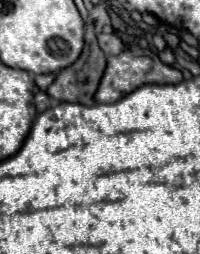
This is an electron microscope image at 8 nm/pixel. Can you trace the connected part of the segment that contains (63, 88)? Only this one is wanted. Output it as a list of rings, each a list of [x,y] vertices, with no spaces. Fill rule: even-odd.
[[[92,25],[86,27],[86,45],[80,59],[68,69],[60,71],[56,81],[48,87],[48,95],[56,101],[92,105],[100,77],[106,69],[106,55],[102,53],[96,31]]]

